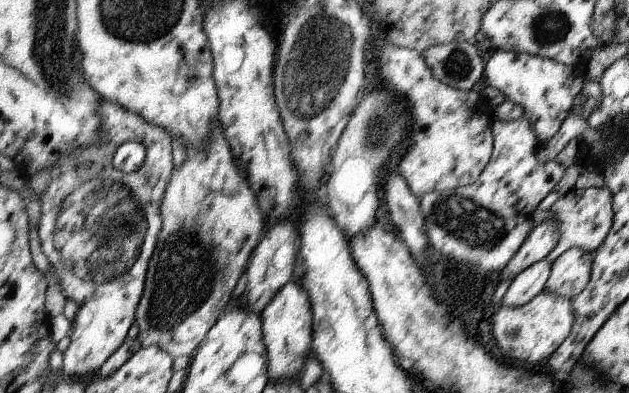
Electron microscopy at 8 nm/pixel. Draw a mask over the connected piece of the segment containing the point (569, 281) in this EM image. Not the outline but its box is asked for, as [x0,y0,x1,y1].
[545,247,593,299]

